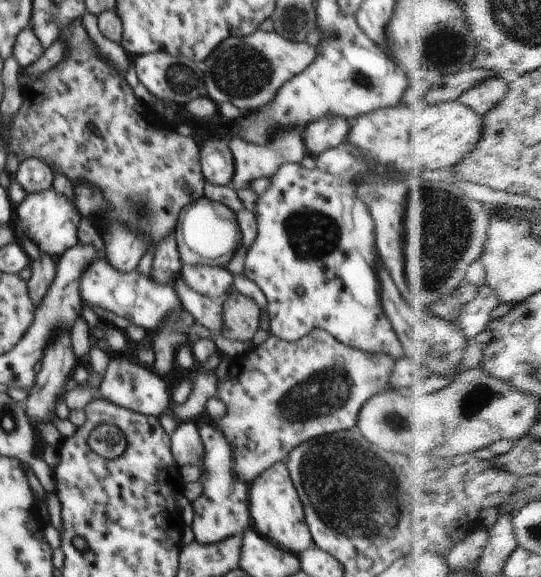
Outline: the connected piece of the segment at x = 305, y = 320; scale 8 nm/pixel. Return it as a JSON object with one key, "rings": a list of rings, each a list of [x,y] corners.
{"rings":[[[298,163],[283,164],[270,179],[271,186],[266,193],[260,195],[257,200],[257,209],[255,220],[257,222],[257,239],[247,250],[246,261],[244,264],[244,276],[255,282],[260,290],[267,298],[267,312],[270,318],[270,333],[286,342],[296,342],[304,338],[314,329],[322,329],[329,332],[335,339],[343,342],[352,348],[366,351],[374,355],[388,355],[394,360],[401,359],[405,356],[401,341],[394,332],[393,324],[387,319],[382,306],[380,306],[380,282],[378,282],[378,274],[376,274],[376,260],[378,260],[378,252],[376,252],[375,222],[368,207],[358,198],[355,193],[354,183],[346,182],[340,177],[331,175],[330,173],[321,171],[316,168],[308,170]]]}

